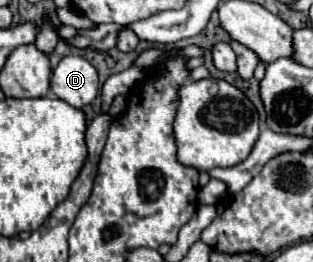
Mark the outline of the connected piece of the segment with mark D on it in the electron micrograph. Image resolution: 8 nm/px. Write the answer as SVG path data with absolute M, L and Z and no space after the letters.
M65 56L53 70L51 90L73 108L91 104L99 92L97 70L81 56Z

